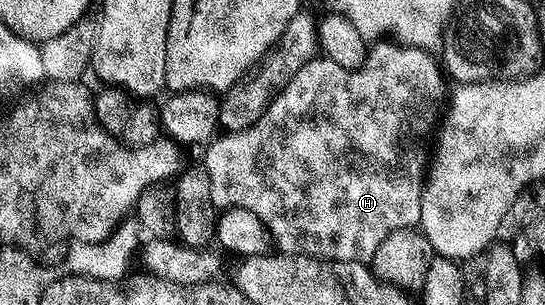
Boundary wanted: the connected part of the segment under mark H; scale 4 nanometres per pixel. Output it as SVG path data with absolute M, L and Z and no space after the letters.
M376 41L367 48L364 64L360 68L348 70L342 65L325 57L314 57L283 89L274 97L272 104L250 125L250 129L241 131L229 131L213 138L203 148L204 159L202 165L210 177L210 197L218 209L225 207L241 207L250 209L258 221L262 221L265 232L276 242L275 250L285 255L312 255L315 259L337 259L338 261L350 261L351 263L367 264L374 257L378 245L386 241L390 233L394 233L403 227L415 228L422 217L422 193L424 192L422 180L426 175L425 160L430 155L430 144L437 134L442 122L442 112L446 107L446 91L444 95L444 83L446 75L441 64L436 63L429 52L417 47L405 47L399 41L382 43Z

